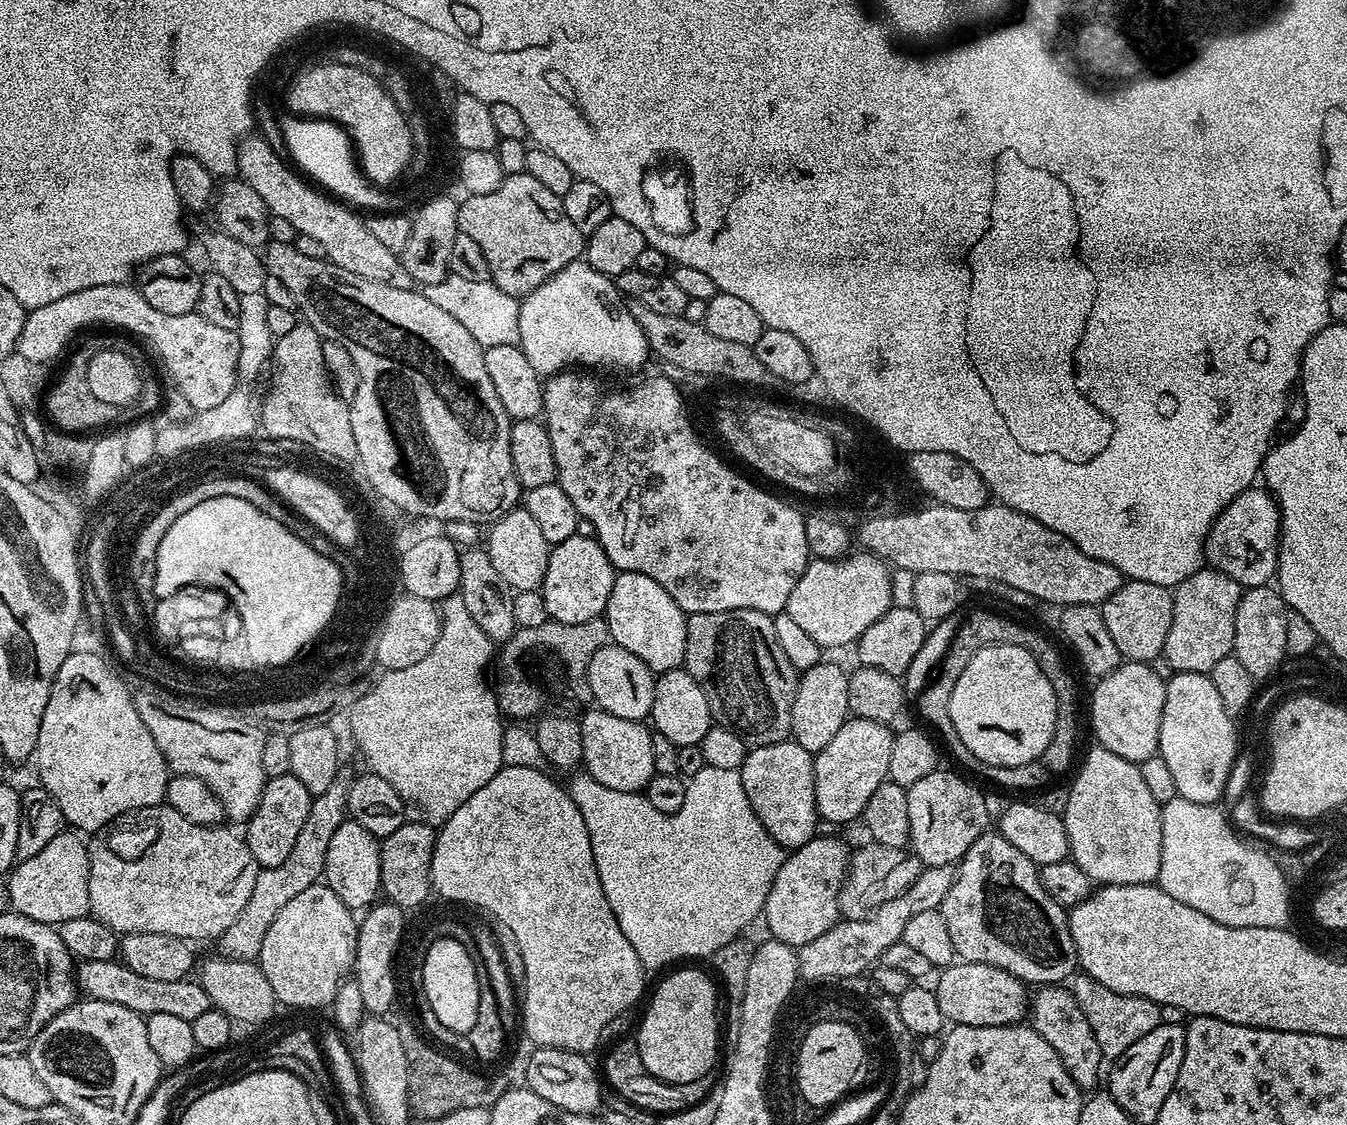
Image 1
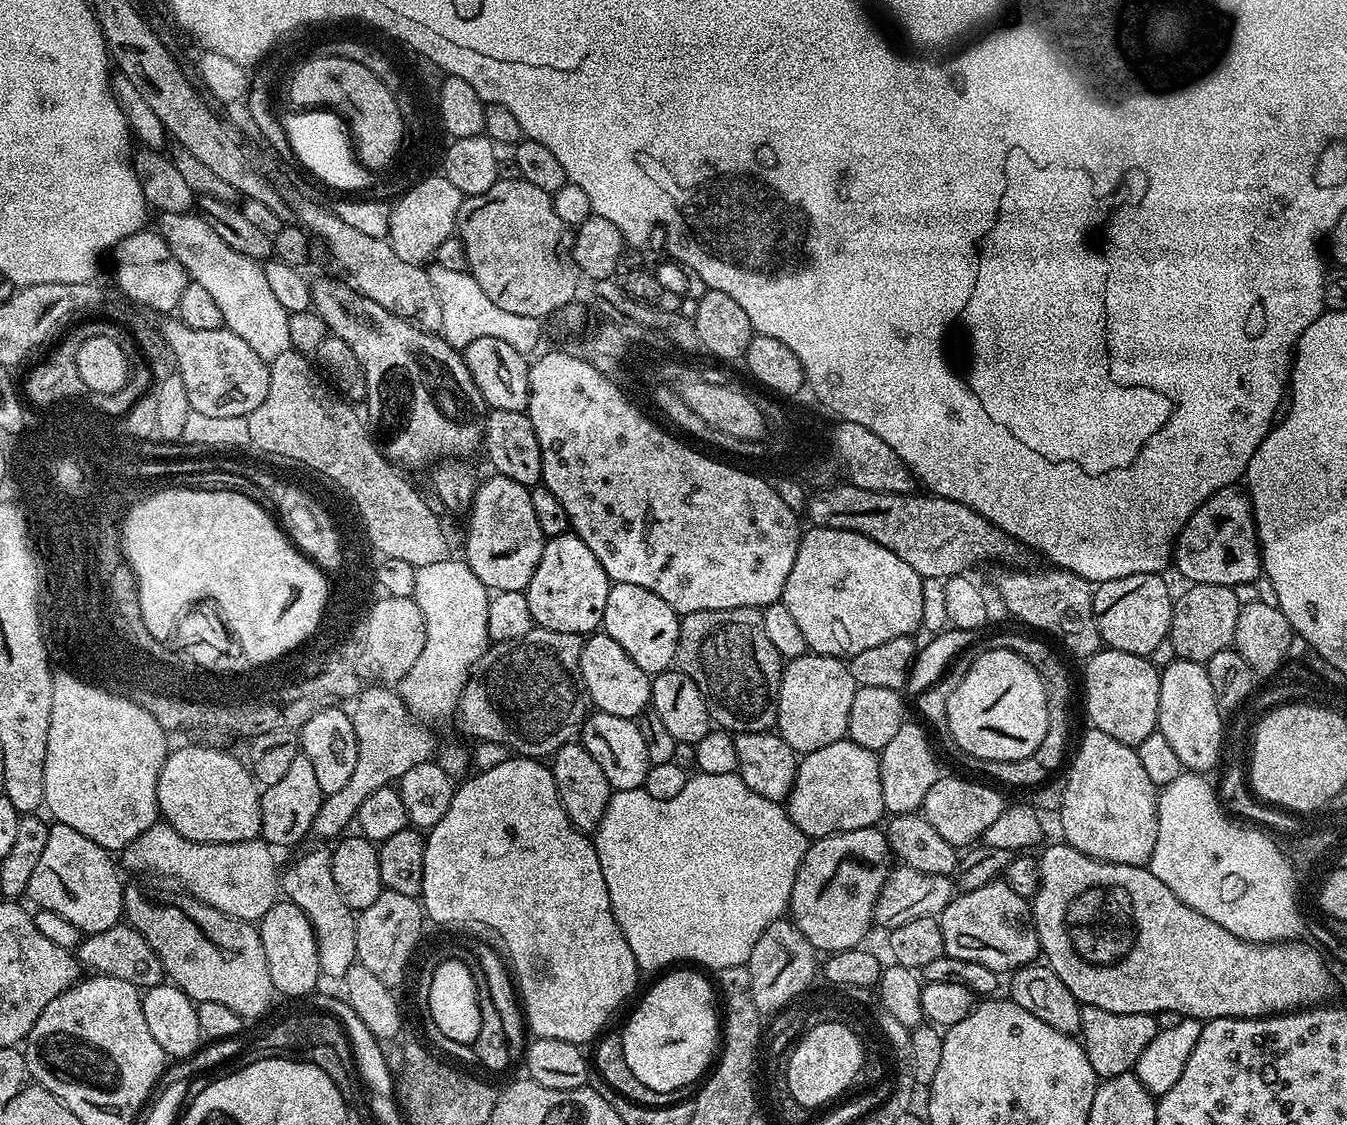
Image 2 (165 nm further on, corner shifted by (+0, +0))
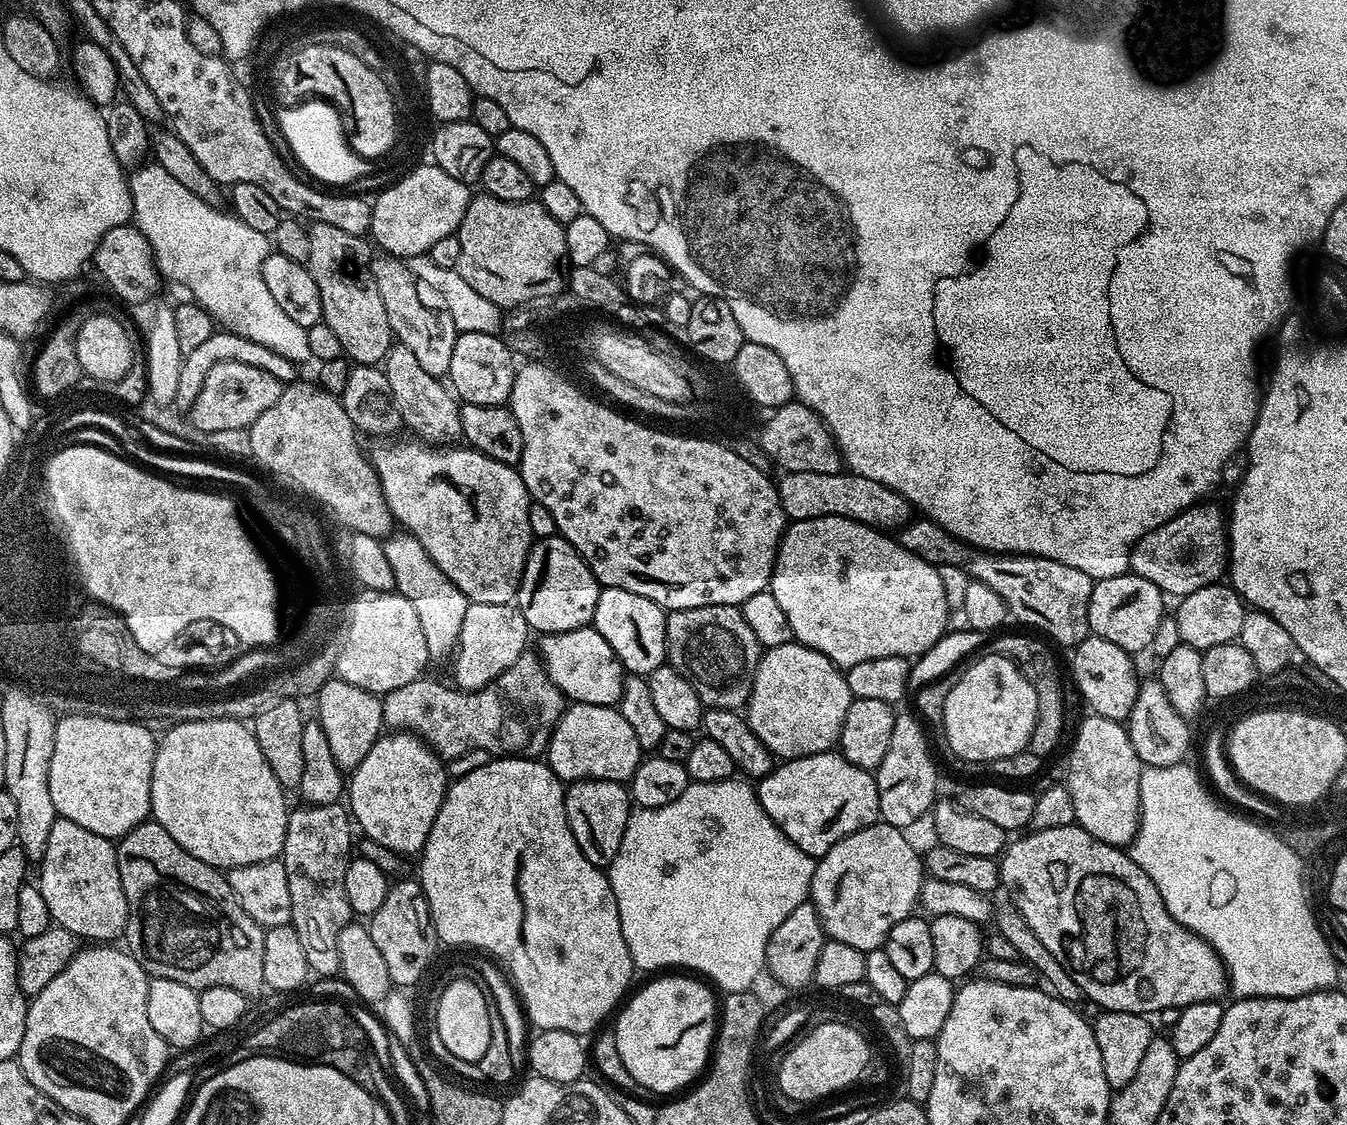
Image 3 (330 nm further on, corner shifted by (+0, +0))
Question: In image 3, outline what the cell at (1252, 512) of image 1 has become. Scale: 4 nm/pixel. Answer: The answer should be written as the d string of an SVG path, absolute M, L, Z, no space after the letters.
M1208 503L1192 505L1142 537L1132 548L1131 572L1150 578L1154 586L1173 598L1194 594L1202 586L1217 583L1228 567L1228 521L1223 507Z

